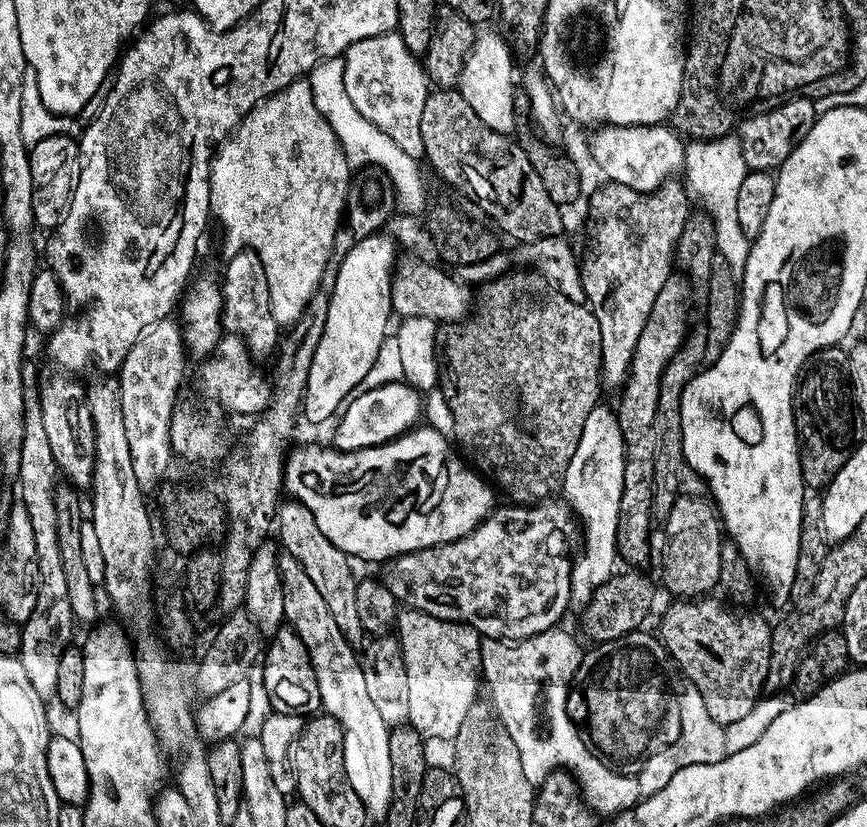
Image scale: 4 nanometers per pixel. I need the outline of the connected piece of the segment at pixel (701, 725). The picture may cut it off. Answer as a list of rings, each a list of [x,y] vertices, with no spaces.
[[[685,683],[683,687],[684,692],[677,691],[674,696],[680,711],[680,737],[670,746],[658,750],[658,754],[646,758],[640,771],[635,773],[637,790],[641,797],[658,794],[658,790],[662,790],[662,786],[666,786],[666,782],[670,782],[670,778],[674,778],[674,774],[678,774],[678,770],[686,766],[722,762],[728,755],[725,725],[714,722],[714,718],[710,718],[706,710],[706,702],[702,702],[702,694],[698,694],[698,686]]]

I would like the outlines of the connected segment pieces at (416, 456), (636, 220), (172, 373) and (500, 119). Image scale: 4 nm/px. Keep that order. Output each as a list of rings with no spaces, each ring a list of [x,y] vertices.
[[[417,426],[397,440],[353,452],[342,452],[331,446],[323,448],[320,444],[295,448],[287,453],[284,462],[283,491],[314,514],[322,534],[349,558],[388,562],[407,552],[460,540],[473,532],[494,508],[493,489],[484,477],[465,463],[449,437],[427,426]]]
[[[676,178],[659,184],[653,192],[639,192],[630,186],[607,182],[590,196],[592,220],[596,225],[592,228],[592,261],[585,268],[583,265],[582,275],[587,307],[592,309],[594,318],[598,318],[602,334],[600,379],[605,389],[623,389],[634,358],[634,346],[638,346],[642,326],[646,326],[646,318],[650,318],[654,298],[658,298],[658,290],[662,290],[666,278],[673,275],[676,243],[690,219],[688,198],[688,188]]]
[[[175,319],[150,322],[142,334],[130,346],[126,358],[120,363],[118,379],[121,386],[122,415],[126,424],[127,441],[130,444],[130,455],[134,464],[134,475],[138,486],[143,490],[155,489],[165,479],[168,472],[168,463],[174,459],[172,451],[172,414],[177,411],[176,391],[184,380],[184,346],[183,327]]]
[[[477,31],[476,40],[472,49],[464,58],[464,65],[460,71],[460,82],[458,90],[466,103],[473,108],[474,114],[490,126],[490,130],[498,130],[505,134],[516,131],[516,119],[518,113],[515,110],[515,98],[518,95],[518,84],[512,81],[512,54],[508,50],[510,44],[503,35],[496,32]]]

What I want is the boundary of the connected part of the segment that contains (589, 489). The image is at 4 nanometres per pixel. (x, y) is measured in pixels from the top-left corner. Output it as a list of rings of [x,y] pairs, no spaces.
[[[598,406],[590,410],[586,417],[586,426],[582,426],[582,438],[578,438],[578,450],[574,450],[574,458],[570,458],[570,466],[566,466],[562,496],[570,505],[571,511],[584,523],[584,553],[577,555],[572,561],[572,600],[584,606],[595,594],[596,588],[602,586],[614,574],[618,564],[616,535],[618,534],[618,510],[622,502],[622,478],[624,477],[624,439],[620,423],[616,420],[613,409]]]

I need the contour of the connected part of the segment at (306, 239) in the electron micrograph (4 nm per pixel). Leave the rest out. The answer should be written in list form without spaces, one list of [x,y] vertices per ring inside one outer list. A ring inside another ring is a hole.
[[[301,78],[290,82],[282,90],[278,90],[273,96],[257,102],[242,118],[242,122],[236,127],[236,131],[215,149],[212,157],[212,169],[208,175],[210,182],[210,206],[211,215],[220,219],[224,227],[224,248],[228,256],[238,254],[242,249],[249,248],[256,252],[258,258],[262,258],[262,266],[266,270],[266,282],[270,286],[270,310],[274,314],[274,322],[281,326],[291,326],[300,319],[304,309],[300,306],[300,288],[317,288],[320,285],[322,274],[328,265],[328,259],[332,253],[332,247],[336,241],[336,232],[340,229],[342,217],[346,211],[348,199],[348,186],[350,183],[350,165],[344,156],[342,146],[330,130],[326,118],[318,114],[318,106],[314,106],[314,94],[310,90],[307,79]]]

